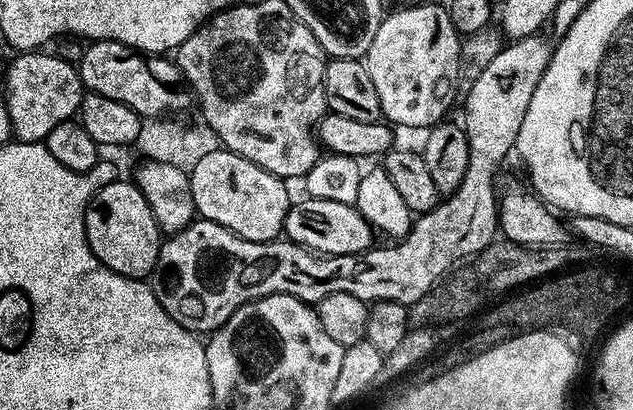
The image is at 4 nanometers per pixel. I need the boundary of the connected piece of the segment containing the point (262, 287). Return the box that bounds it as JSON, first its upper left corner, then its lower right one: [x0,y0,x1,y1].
[149,34,555,333]

